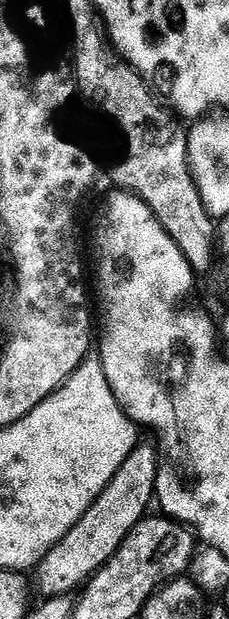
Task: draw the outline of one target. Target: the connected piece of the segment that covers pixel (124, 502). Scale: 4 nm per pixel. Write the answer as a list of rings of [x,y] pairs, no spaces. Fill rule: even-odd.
[[[141,442],[122,461],[118,473],[106,489],[88,506],[88,512],[60,538],[58,543],[41,556],[35,568],[36,581],[45,598],[61,598],[75,592],[92,578],[98,568],[114,557],[122,541],[145,518],[148,502],[151,504],[156,490],[158,451],[155,446]]]

